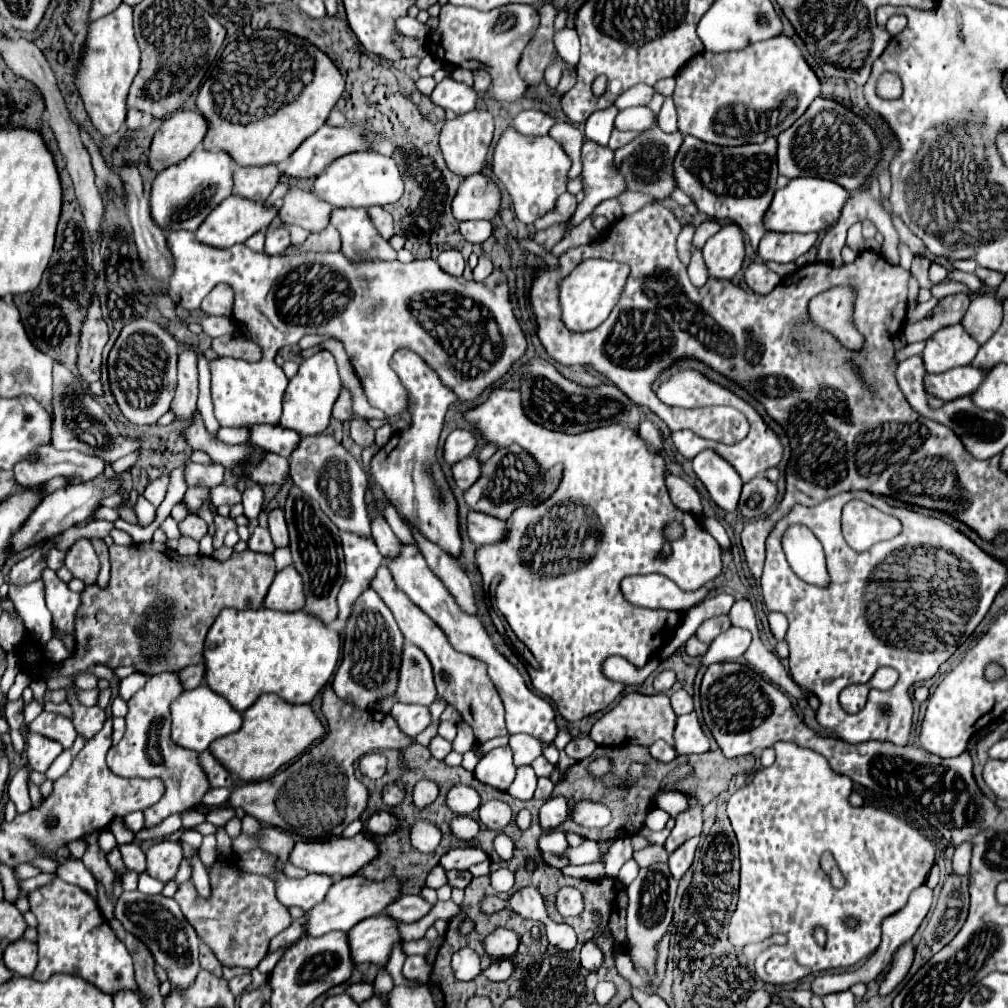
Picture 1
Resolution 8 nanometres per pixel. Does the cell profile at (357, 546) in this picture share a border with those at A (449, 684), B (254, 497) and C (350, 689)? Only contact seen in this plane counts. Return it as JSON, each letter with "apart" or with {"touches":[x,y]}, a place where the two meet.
{"A":{"touches":[375,573]},"B":"apart","C":{"touches":[359,595]}}

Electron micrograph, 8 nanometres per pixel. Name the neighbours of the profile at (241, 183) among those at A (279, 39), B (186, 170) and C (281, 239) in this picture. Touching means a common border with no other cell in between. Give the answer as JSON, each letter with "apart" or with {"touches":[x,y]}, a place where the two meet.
{"A":{"touches":[256,165]},"B":{"touches":[232,180]},"C":"apart"}

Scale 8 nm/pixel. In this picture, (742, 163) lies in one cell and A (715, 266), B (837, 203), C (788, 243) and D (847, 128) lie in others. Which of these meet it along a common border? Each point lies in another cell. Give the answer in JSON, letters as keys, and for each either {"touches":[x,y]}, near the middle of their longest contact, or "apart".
{"A":{"touches":[739,228]},"B":{"touches":[765,211]},"C":{"touches":[759,241]},"D":{"touches":[776,155]}}

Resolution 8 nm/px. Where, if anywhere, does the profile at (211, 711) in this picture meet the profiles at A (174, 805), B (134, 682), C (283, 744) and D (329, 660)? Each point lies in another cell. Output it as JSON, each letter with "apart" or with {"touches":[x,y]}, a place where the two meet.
{"A":{"touches":[169,729]},"B":"apart","C":{"touches":[228,733]},"D":{"touches":[222,697]}}

